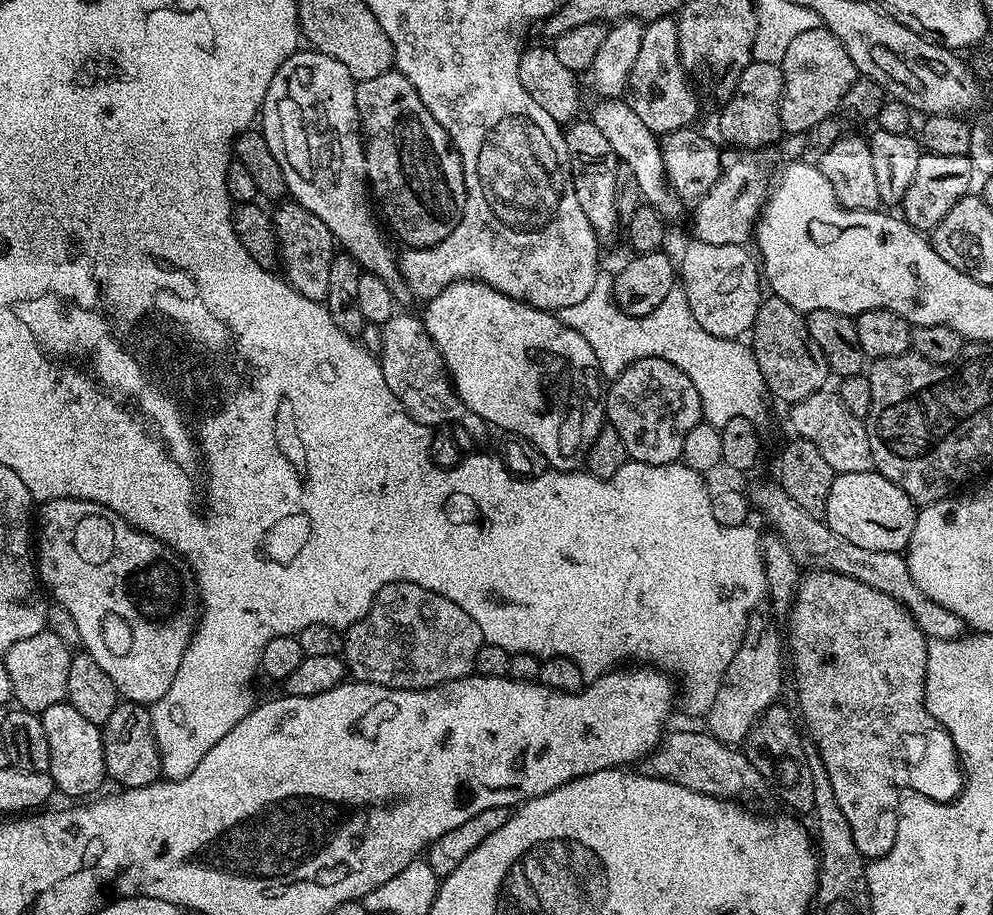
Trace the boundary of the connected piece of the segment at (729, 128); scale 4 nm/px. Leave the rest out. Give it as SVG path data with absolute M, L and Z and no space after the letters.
M753 60L742 70L742 78L738 78L738 86L734 86L734 94L730 94L728 100L723 101L720 112L720 132L732 144L740 148L768 148L771 144L779 145L785 135L780 117L780 103L784 93L784 72L780 65L770 62L758 62Z

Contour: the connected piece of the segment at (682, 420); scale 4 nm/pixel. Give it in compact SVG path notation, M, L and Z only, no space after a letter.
M657 356L642 358L615 377L607 385L604 398L607 423L618 430L618 438L622 438L629 457L637 464L677 463L686 434L701 423L700 415L705 412L692 379Z

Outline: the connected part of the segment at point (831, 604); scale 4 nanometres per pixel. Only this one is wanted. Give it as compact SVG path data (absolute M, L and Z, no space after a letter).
M809 571L801 579L788 618L786 652L791 667L796 667L803 727L806 732L808 727L807 735L817 744L822 766L830 774L830 786L834 786L834 798L838 798L846 822L850 822L854 846L869 861L877 860L894 846L898 834L900 788L928 800L951 802L966 783L951 734L930 715L924 701L929 639L907 608L890 594L837 572Z

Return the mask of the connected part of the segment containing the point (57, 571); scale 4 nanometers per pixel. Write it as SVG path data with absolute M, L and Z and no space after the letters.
M74 498L46 500L39 505L38 539L34 544L34 556L38 561L39 583L46 589L47 595L51 599L53 596L56 599L53 601L59 607L66 609L70 618L74 618L74 626L78 626L81 645L91 654L94 662L98 662L98 666L102 666L102 670L106 670L106 674L110 674L110 682L114 682L117 693L125 701L134 704L145 706L156 704L162 698L162 694L166 694L166 690L170 690L170 682L174 682L174 674L182 662L182 654L186 654L202 615L200 589L196 586L196 575L192 573L192 567L188 565L188 561L168 544L163 544L158 538L145 532L139 532L134 526L127 524L121 516L114 514L114 510L110 510L98 502L75 500Z

